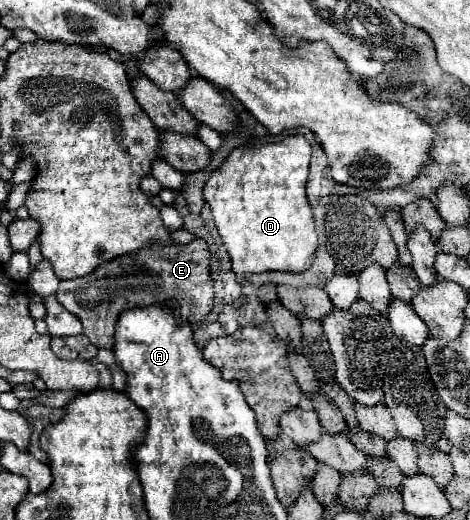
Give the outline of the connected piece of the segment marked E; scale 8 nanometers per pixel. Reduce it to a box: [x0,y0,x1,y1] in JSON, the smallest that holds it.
[56,237,214,349]

